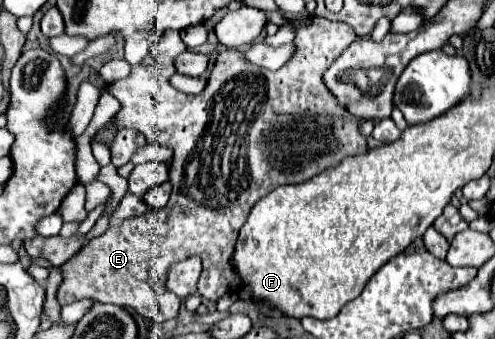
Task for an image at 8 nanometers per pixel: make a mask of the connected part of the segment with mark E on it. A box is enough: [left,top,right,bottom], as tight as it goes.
[55,17,367,323]

